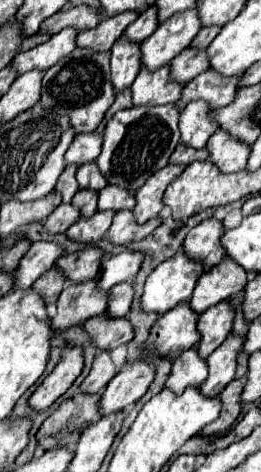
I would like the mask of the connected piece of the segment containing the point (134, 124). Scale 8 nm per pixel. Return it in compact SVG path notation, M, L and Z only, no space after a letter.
M174 104L134 106L116 112L104 128L102 152L96 158L96 166L106 176L108 184L136 192L154 172L158 172L158 168L164 168L180 140L178 114L180 112Z

